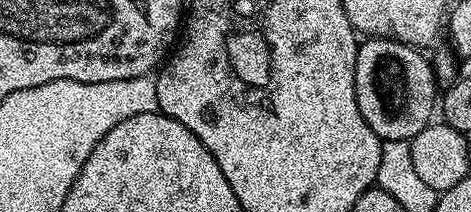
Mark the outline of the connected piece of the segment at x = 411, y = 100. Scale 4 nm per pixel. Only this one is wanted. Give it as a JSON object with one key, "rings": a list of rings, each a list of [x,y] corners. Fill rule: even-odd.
{"rings":[[[368,38],[356,50],[356,97],[358,110],[362,110],[362,118],[379,136],[381,141],[411,141],[416,134],[428,124],[433,123],[434,113],[438,108],[438,81],[432,71],[429,57],[419,48],[411,48],[397,40]]]}

